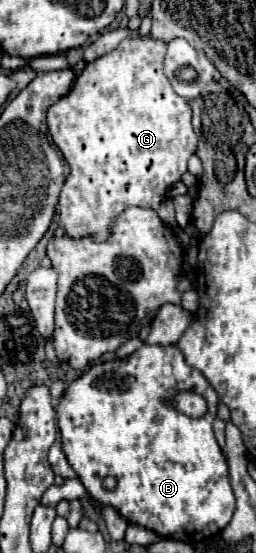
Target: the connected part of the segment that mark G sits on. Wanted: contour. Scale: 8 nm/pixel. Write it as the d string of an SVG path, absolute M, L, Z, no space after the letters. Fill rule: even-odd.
M129 36L125 40L119 42L119 46L103 56L99 56L97 60L93 62L87 62L85 70L81 74L77 74L75 78L75 84L73 88L69 90L69 94L65 94L59 102L55 102L49 110L47 110L47 124L49 124L49 134L53 138L53 144L63 152L71 172L61 188L61 194L59 194L59 226L65 230L65 236L67 238L73 238L73 240L79 240L79 238L91 238L93 242L105 242L109 236L111 236L111 230L113 230L113 224L115 224L115 218L131 208L131 206L141 206L141 208L153 208L157 210L161 206L161 202L167 198L167 192L171 190L171 186L181 180L181 176L187 172L187 160L189 156L195 152L195 146L197 146L197 134L193 132L193 126L191 126L191 108L189 108L189 102L179 96L169 78L165 76L163 72L163 58L165 58L165 50L167 50L167 44L163 40L157 40L153 36Z

